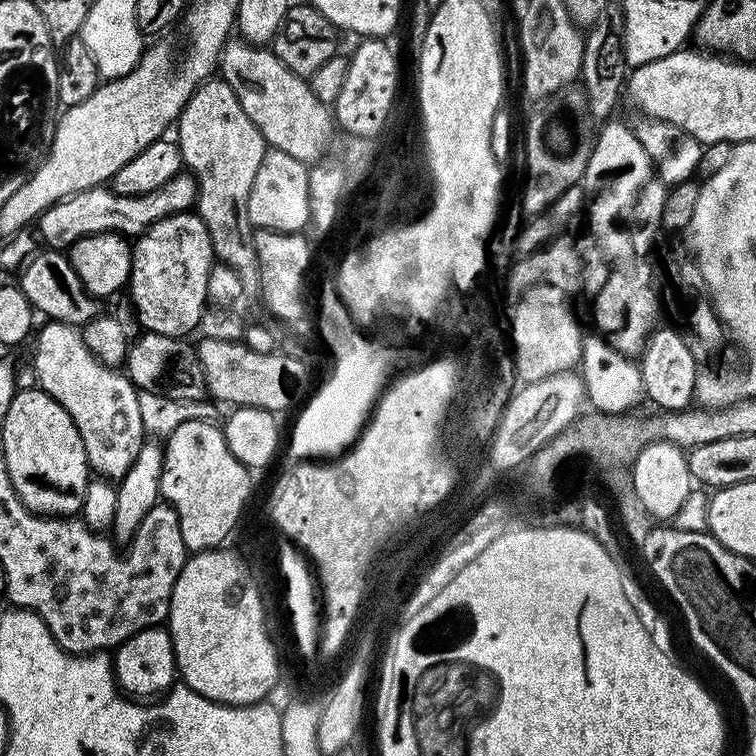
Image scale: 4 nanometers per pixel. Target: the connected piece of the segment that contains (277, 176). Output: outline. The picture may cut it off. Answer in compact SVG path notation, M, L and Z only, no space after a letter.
M273 148L265 151L262 166L250 189L250 222L253 228L266 232L298 232L312 224L309 169L290 154Z

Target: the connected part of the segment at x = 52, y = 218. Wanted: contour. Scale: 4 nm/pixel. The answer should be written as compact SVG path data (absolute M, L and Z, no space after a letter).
M191 174L170 178L166 186L158 186L158 190L141 196L120 196L108 186L91 188L66 198L42 213L38 221L38 229L40 228L38 236L43 243L45 240L48 243L45 245L52 250L67 249L83 236L93 236L103 232L118 232L125 238L136 238L154 222L179 212L189 211L197 200L196 177Z

